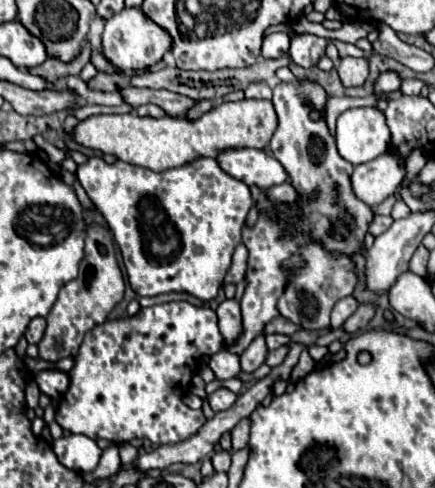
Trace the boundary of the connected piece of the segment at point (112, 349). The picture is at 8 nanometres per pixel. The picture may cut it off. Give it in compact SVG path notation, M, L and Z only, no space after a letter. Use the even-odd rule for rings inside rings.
M168 301L168 303L160 303L160 305L152 305L152 307L142 307L134 317L124 317L124 319L116 319L116 321L106 321L102 325L96 325L96 329L88 331L86 337L84 337L84 343L78 351L78 357L76 357L76 363L74 367L68 371L68 377L70 377L70 387L68 391L62 395L60 399L60 407L56 411L56 423L70 431L70 433L78 433L78 435L86 435L90 439L108 439L112 443L128 443L132 439L150 439L154 445L168 445L168 443L176 443L176 441L182 441L186 437L190 437L192 433L196 433L206 417L202 413L202 409L190 409L188 405L182 403L182 395L188 391L190 387L190 381L194 377L194 373L198 371L200 363L222 351L224 349L224 337L222 333L218 331L218 323L216 323L216 313L210 309L210 307L198 307L198 305L192 305L188 301Z

